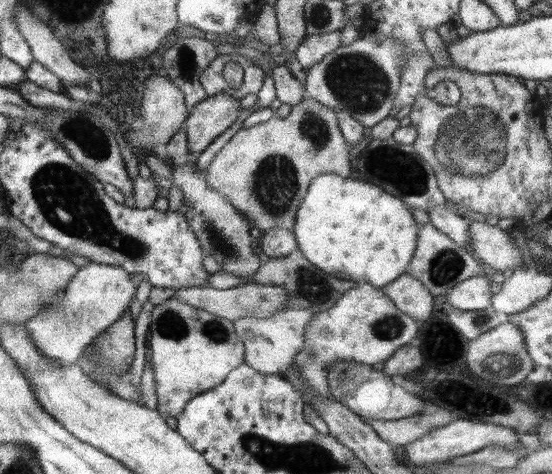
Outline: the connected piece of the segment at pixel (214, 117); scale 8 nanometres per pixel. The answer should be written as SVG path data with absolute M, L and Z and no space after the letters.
M224 92L208 95L202 103L190 108L185 121L190 153L203 152L216 137L230 128L241 112L240 99Z

